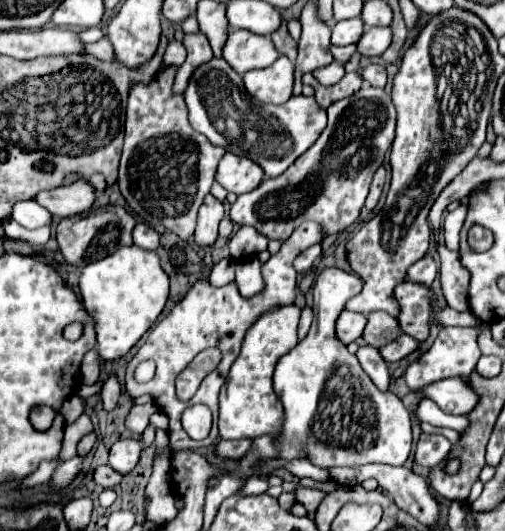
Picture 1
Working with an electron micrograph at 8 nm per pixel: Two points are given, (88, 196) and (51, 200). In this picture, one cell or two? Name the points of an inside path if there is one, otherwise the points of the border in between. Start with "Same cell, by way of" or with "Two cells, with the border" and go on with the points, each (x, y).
Same cell, by way of (69, 198)

